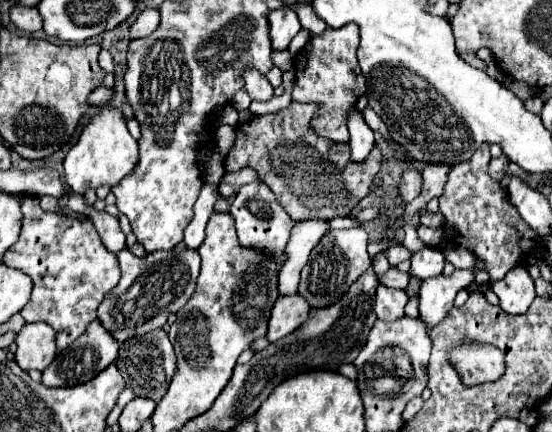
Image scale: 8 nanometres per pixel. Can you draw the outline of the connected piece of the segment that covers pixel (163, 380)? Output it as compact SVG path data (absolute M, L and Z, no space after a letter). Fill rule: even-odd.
M154 329L146 335L124 341L118 351L116 367L120 369L120 373L126 381L126 387L130 387L136 397L148 397L148 399L160 401L176 373L176 355L174 355L172 343L168 339L168 333L162 329Z

